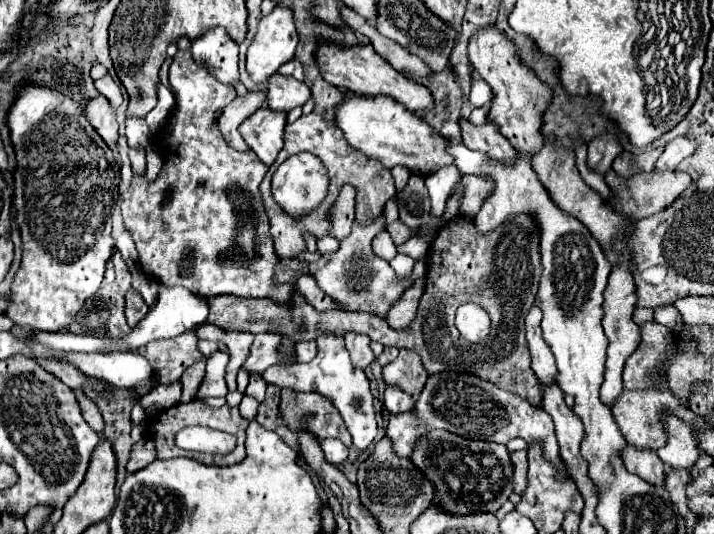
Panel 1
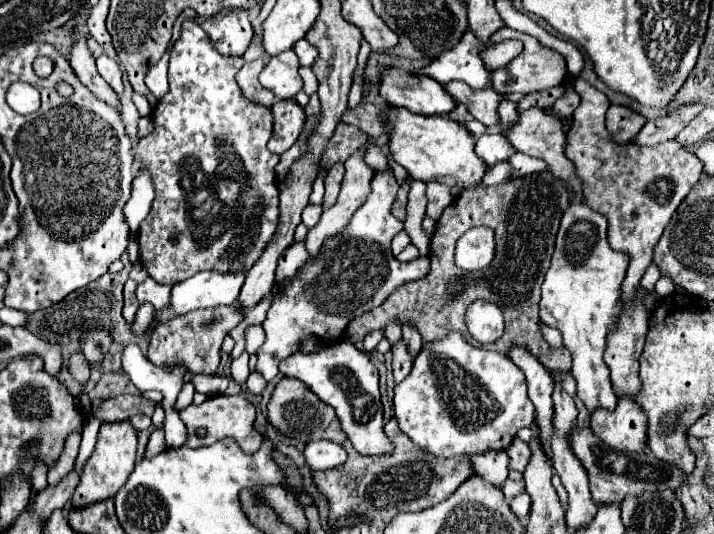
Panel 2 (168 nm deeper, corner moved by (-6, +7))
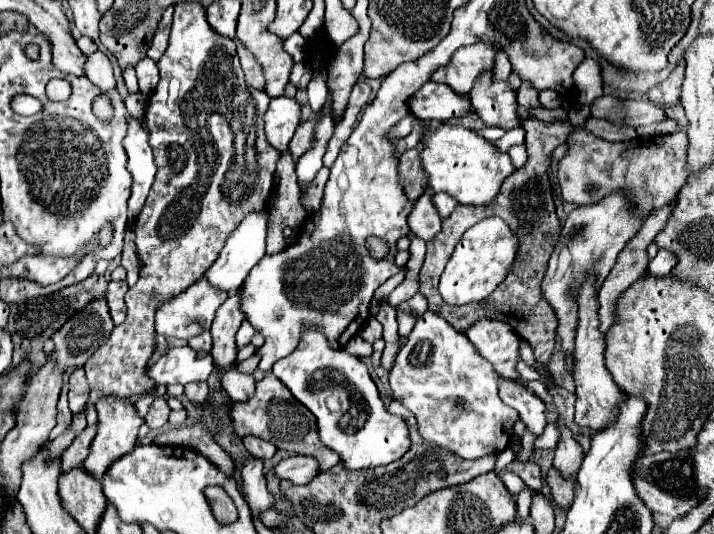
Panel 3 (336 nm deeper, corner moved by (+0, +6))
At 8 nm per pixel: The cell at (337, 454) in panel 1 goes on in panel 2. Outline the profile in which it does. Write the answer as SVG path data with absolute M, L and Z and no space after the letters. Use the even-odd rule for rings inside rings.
M315 441L309 443L303 451L305 455L305 463L307 467L315 473L315 471L329 471L329 469L337 469L339 465L345 463L347 453L341 445L331 443L331 441Z

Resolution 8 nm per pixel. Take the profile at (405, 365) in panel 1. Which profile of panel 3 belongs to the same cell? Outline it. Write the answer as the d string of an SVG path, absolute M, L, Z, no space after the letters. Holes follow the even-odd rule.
M415 294L411 300L399 304L397 322L399 322L401 338L407 338L411 334L415 322L419 320L419 316L423 316L423 312L427 312L427 300L421 294Z

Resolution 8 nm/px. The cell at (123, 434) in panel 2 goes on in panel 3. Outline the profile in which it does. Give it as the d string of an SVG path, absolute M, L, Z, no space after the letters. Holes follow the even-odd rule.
M107 398L101 400L97 406L97 434L91 442L91 452L83 462L83 470L87 474L91 474L93 478L101 480L107 472L107 468L119 460L121 456L125 456L127 452L131 452L137 444L137 430L143 424L143 418L137 416L133 404L127 398Z

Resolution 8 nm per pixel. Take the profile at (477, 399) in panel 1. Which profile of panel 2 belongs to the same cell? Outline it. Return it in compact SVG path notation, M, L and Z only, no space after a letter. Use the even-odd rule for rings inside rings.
M449 333L445 339L423 343L419 355L413 359L409 379L395 385L393 403L397 403L397 421L401 431L421 449L425 447L431 455L441 457L507 449L517 431L521 427L531 427L535 419L535 407L527 397L525 377L519 367L501 353L469 345L461 333Z

